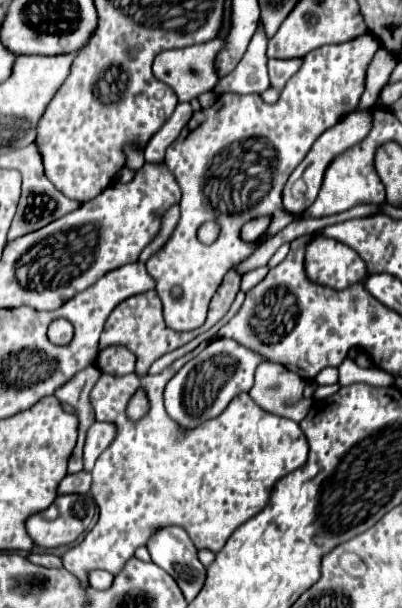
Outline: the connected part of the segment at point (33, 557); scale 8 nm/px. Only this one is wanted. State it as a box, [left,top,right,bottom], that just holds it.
[27,553,61,567]

